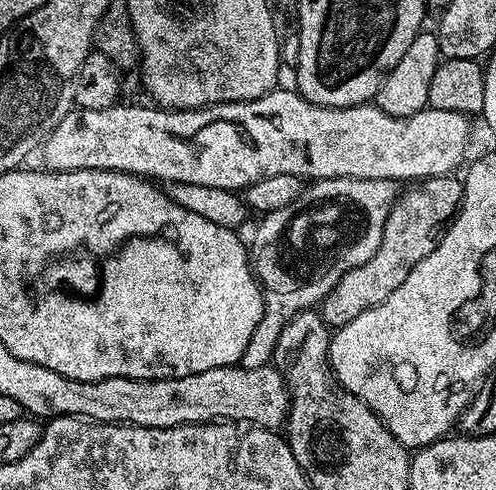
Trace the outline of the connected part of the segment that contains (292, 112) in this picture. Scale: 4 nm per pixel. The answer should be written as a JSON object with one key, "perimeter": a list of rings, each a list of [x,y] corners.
{"perimeter":[[[275,87],[251,101],[226,101],[223,105],[207,105],[201,109],[171,111],[161,107],[149,109],[146,105],[123,103],[109,105],[107,109],[75,107],[68,115],[64,115],[64,119],[60,119],[58,126],[42,142],[41,164],[47,170],[63,173],[73,169],[111,169],[117,173],[132,173],[135,177],[153,179],[158,183],[200,183],[200,187],[224,187],[242,191],[268,175],[296,175],[303,179],[355,177],[413,182],[415,179],[451,176],[458,171],[454,169],[461,170],[467,160],[471,121],[467,114],[427,107],[411,117],[393,117],[374,103],[330,109],[327,105],[314,105],[311,101],[305,101],[301,93],[293,88],[282,88]]]}

